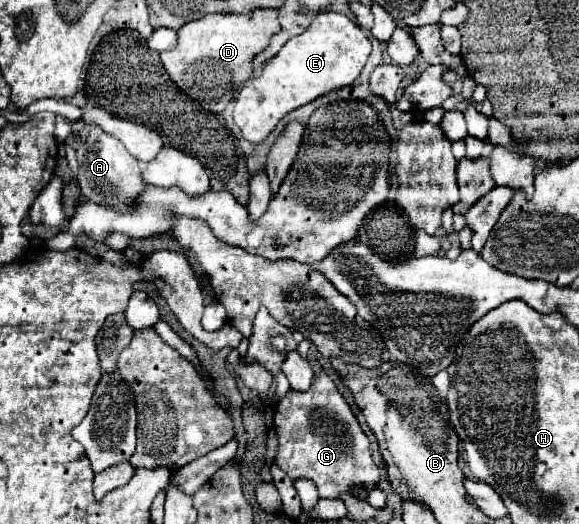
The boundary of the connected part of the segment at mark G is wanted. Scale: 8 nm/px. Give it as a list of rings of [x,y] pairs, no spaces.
[[[327,374],[313,376],[313,384],[307,392],[289,390],[287,396],[279,398],[273,424],[279,436],[275,464],[291,480],[305,478],[315,482],[319,498],[339,498],[341,494],[355,496],[357,490],[369,492],[379,484],[381,474],[371,458],[369,438]]]

